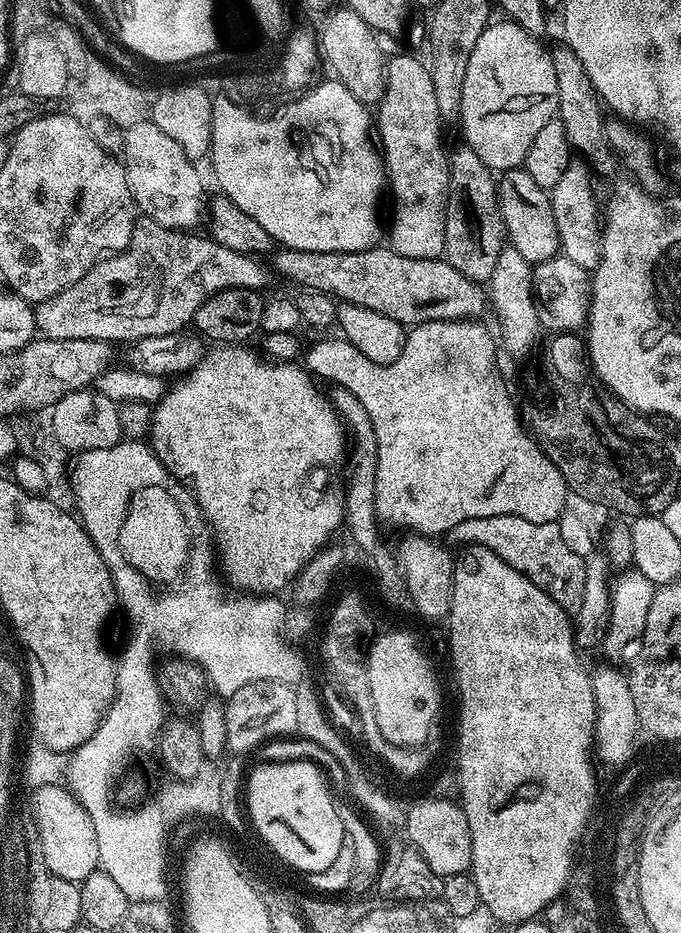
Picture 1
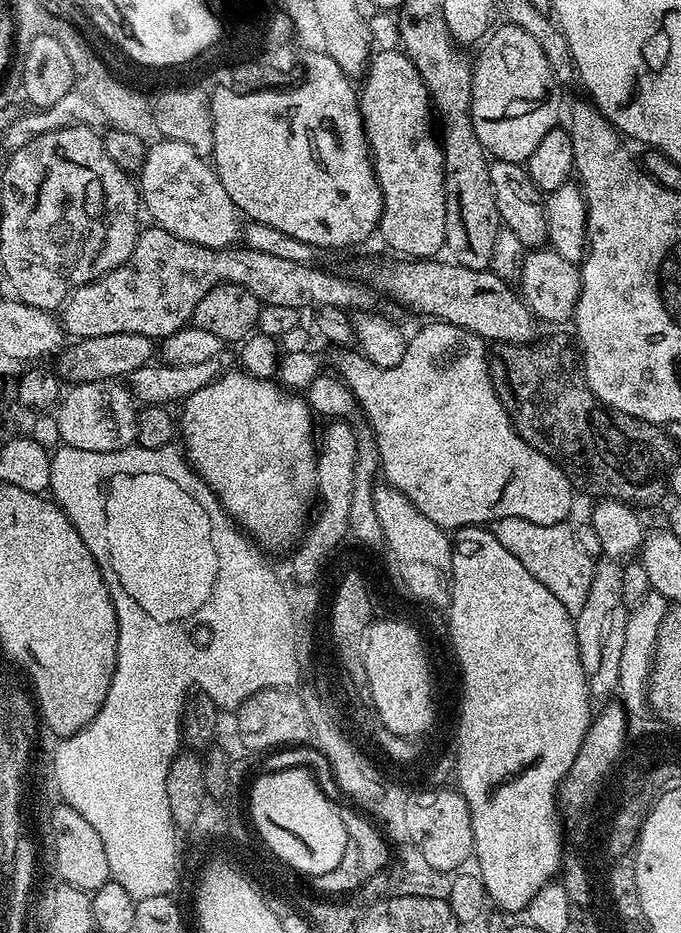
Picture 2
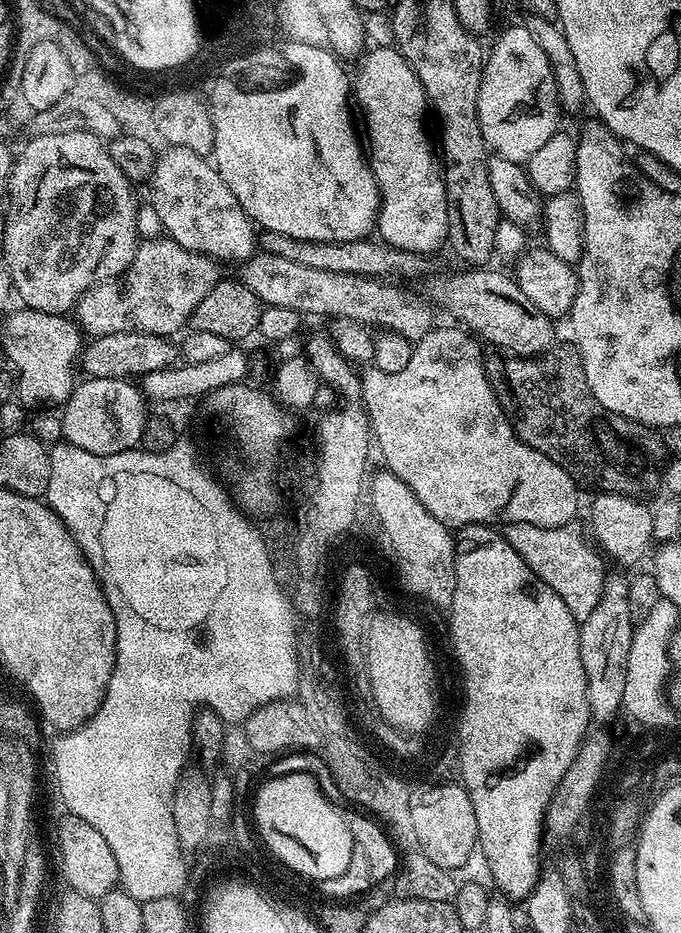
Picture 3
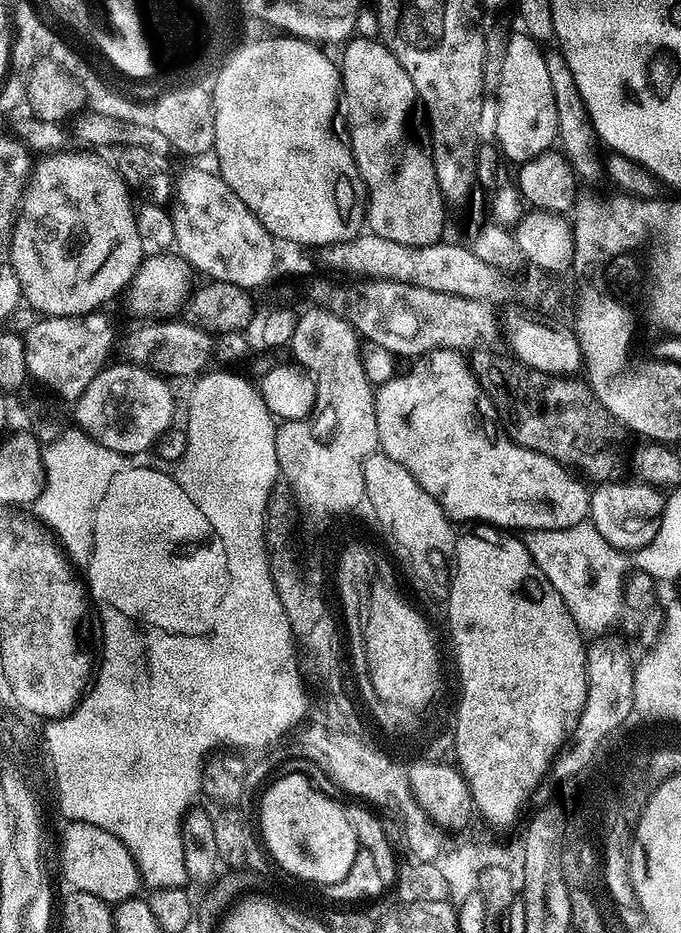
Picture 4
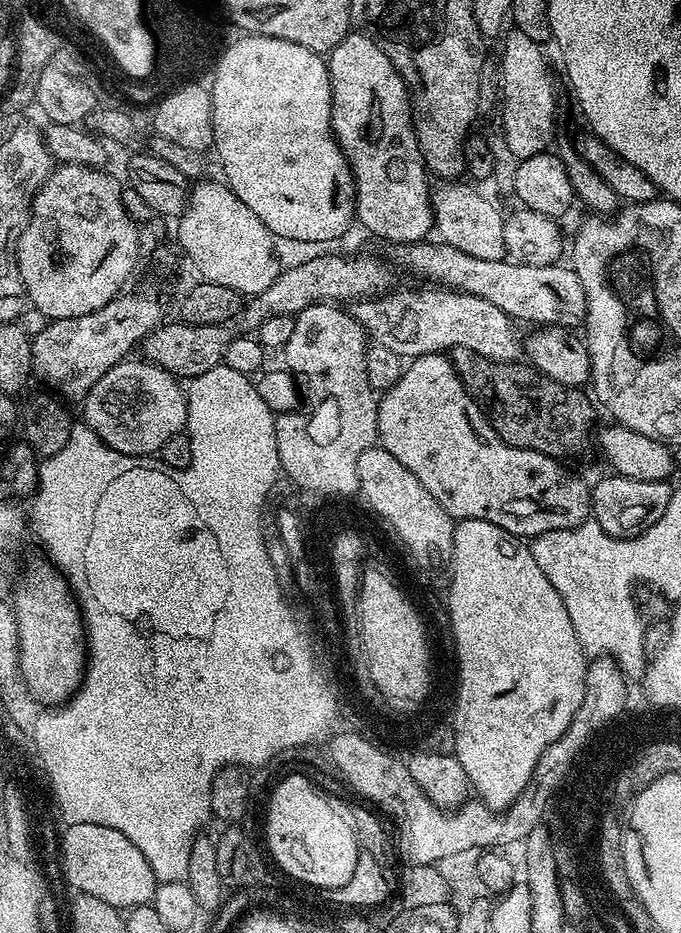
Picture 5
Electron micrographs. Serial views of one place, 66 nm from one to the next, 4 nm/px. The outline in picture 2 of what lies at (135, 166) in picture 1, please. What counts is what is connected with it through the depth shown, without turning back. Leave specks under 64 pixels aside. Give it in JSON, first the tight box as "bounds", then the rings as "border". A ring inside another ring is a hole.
{"bounds":[138,142,242,248],"border":[[[186,142],[169,144],[159,143],[150,148],[144,159],[142,170],[138,173],[138,196],[146,212],[153,216],[159,227],[170,234],[182,238],[191,244],[207,248],[231,248],[242,236],[242,213],[234,206],[230,194],[226,194],[226,186],[216,176],[215,167],[205,157],[194,154]]]}

